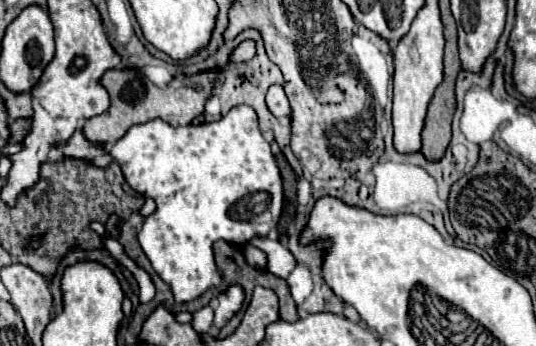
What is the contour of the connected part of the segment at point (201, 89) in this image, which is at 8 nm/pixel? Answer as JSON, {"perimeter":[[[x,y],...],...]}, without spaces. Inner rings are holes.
{"perimeter":[[[123,67],[109,69],[101,77],[101,83],[109,91],[111,107],[105,113],[95,115],[93,119],[89,119],[83,125],[85,137],[91,141],[99,141],[99,143],[113,143],[113,141],[121,139],[121,135],[125,135],[125,131],[129,131],[129,127],[147,123],[151,119],[163,119],[173,127],[189,125],[197,115],[201,115],[205,111],[205,103],[213,95],[213,89],[215,89],[221,73],[223,73],[223,67],[205,69],[205,71],[197,71],[195,75],[185,75],[183,81],[175,77],[175,79],[171,79],[171,83],[167,83],[167,87],[157,87],[135,69],[123,69]]]}

